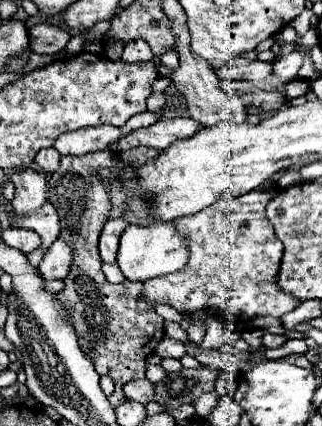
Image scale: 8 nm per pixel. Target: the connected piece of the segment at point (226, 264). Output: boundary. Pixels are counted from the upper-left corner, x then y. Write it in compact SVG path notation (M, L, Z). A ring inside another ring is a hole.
M255 190L231 200L217 200L193 216L177 218L175 226L179 230L193 232L189 266L145 282L143 294L147 300L171 304L181 314L213 310L217 316L231 318L237 324L249 324L257 316L273 316L279 320L283 314L295 310L299 300L283 292L277 284L283 244L265 216L265 206L271 198L271 194Z

